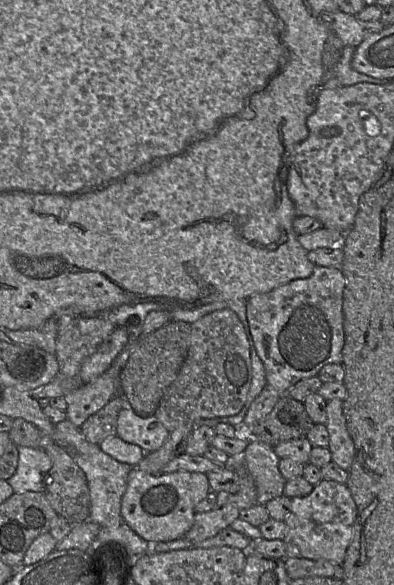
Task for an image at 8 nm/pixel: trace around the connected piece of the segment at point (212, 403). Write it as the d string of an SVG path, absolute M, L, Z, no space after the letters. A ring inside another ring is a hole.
M230 309L213 311L191 324L186 359L154 416L169 432L187 427L190 434L200 419L239 413L246 403L251 381L249 342L242 323Z

